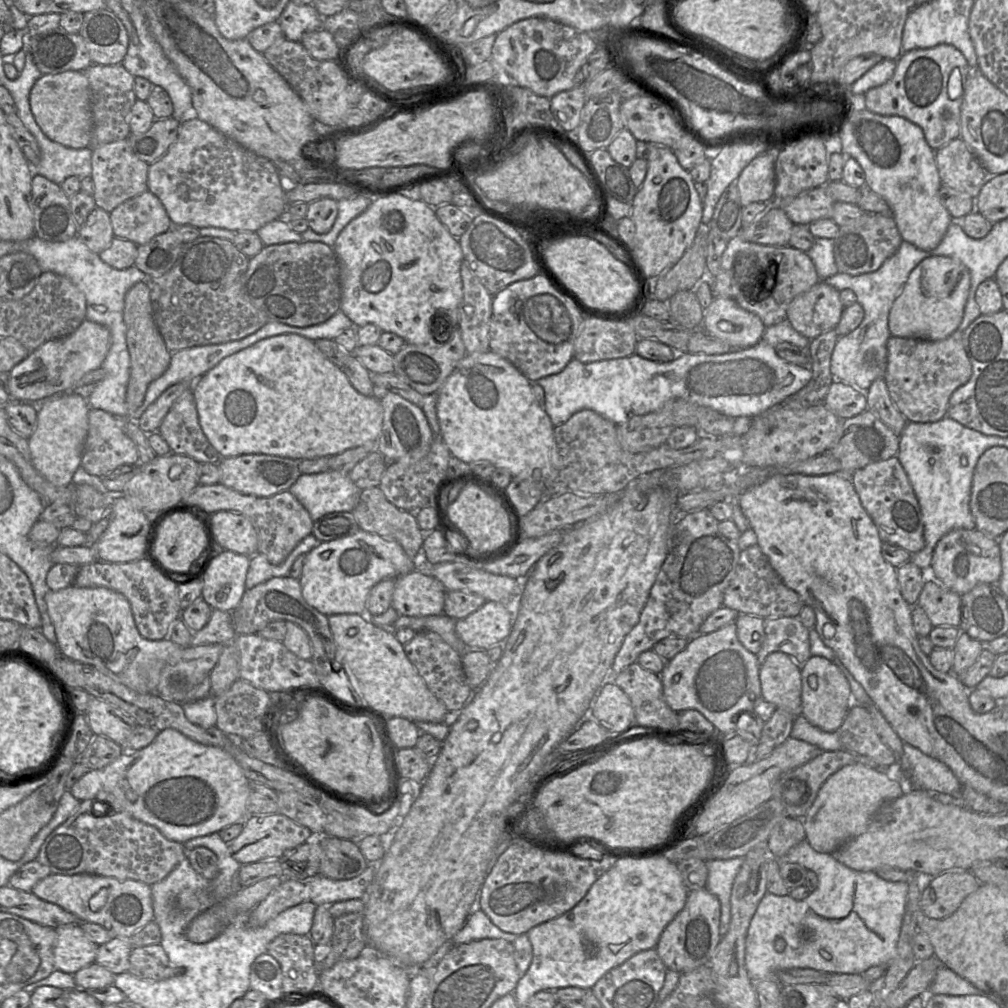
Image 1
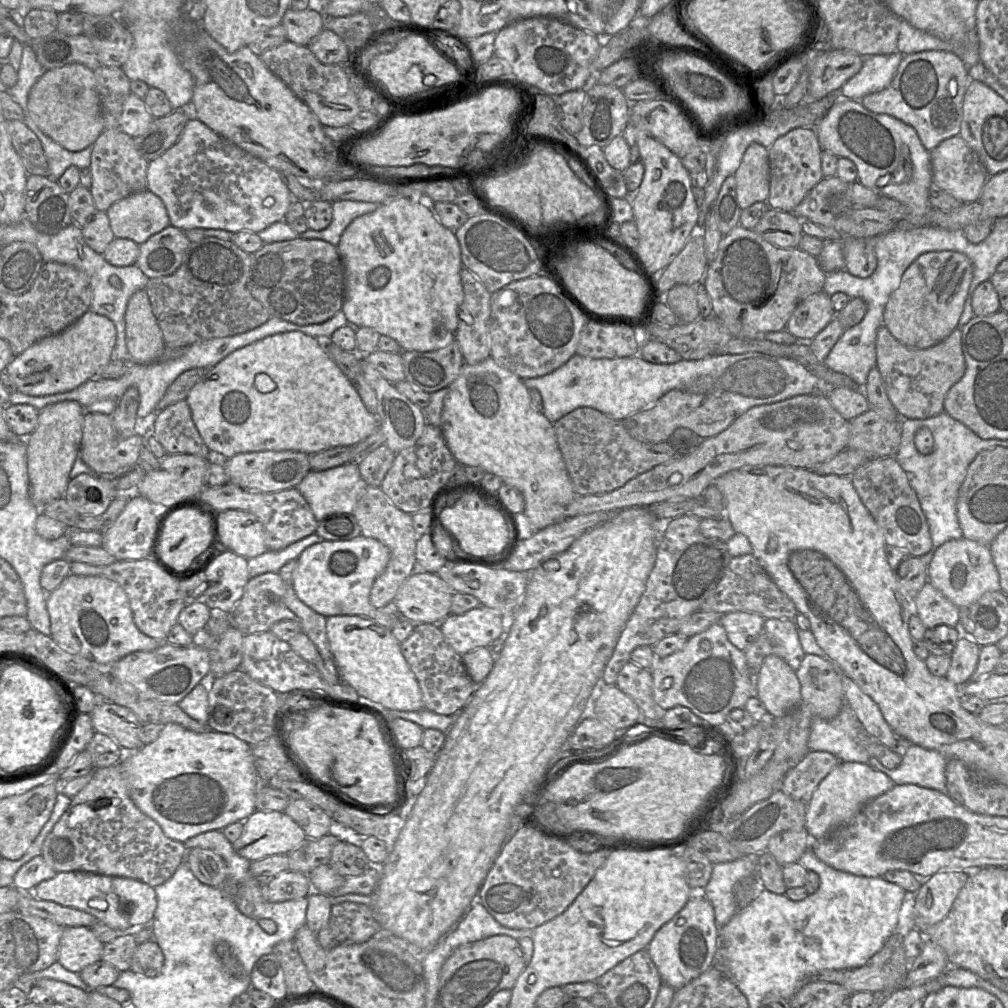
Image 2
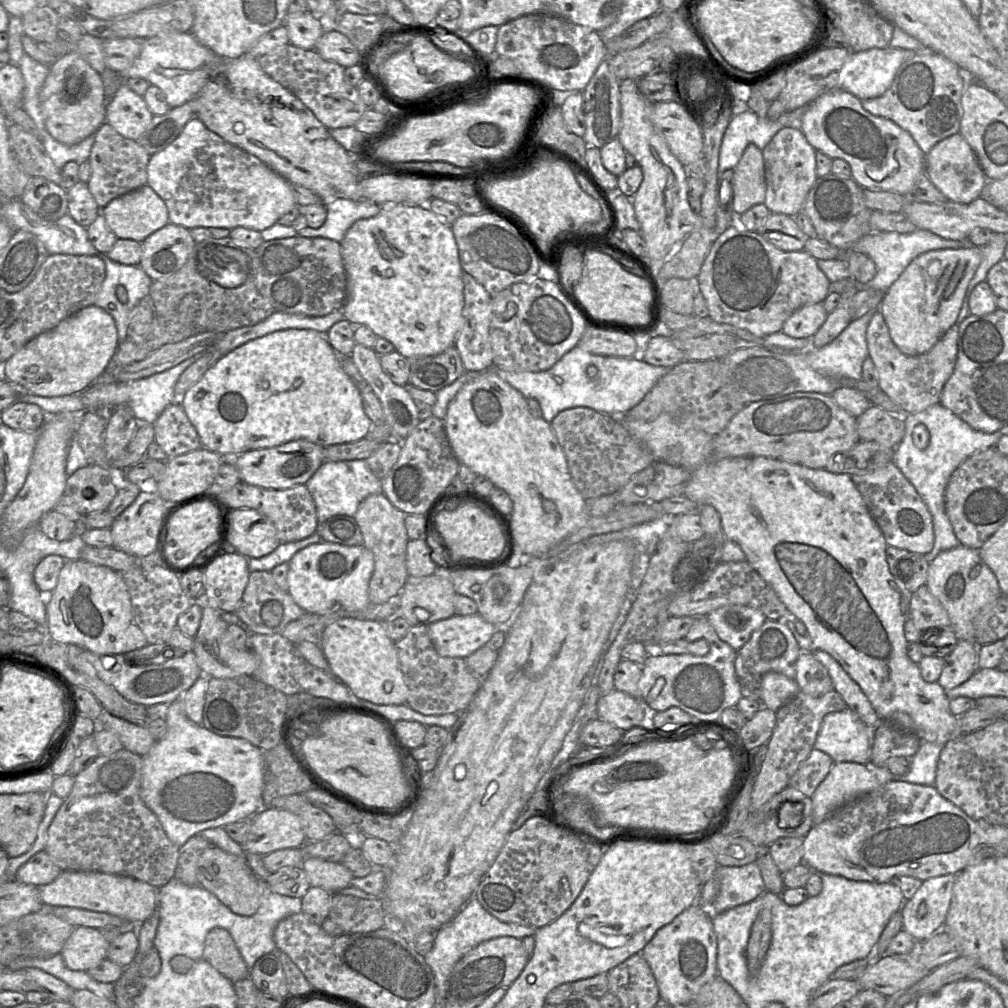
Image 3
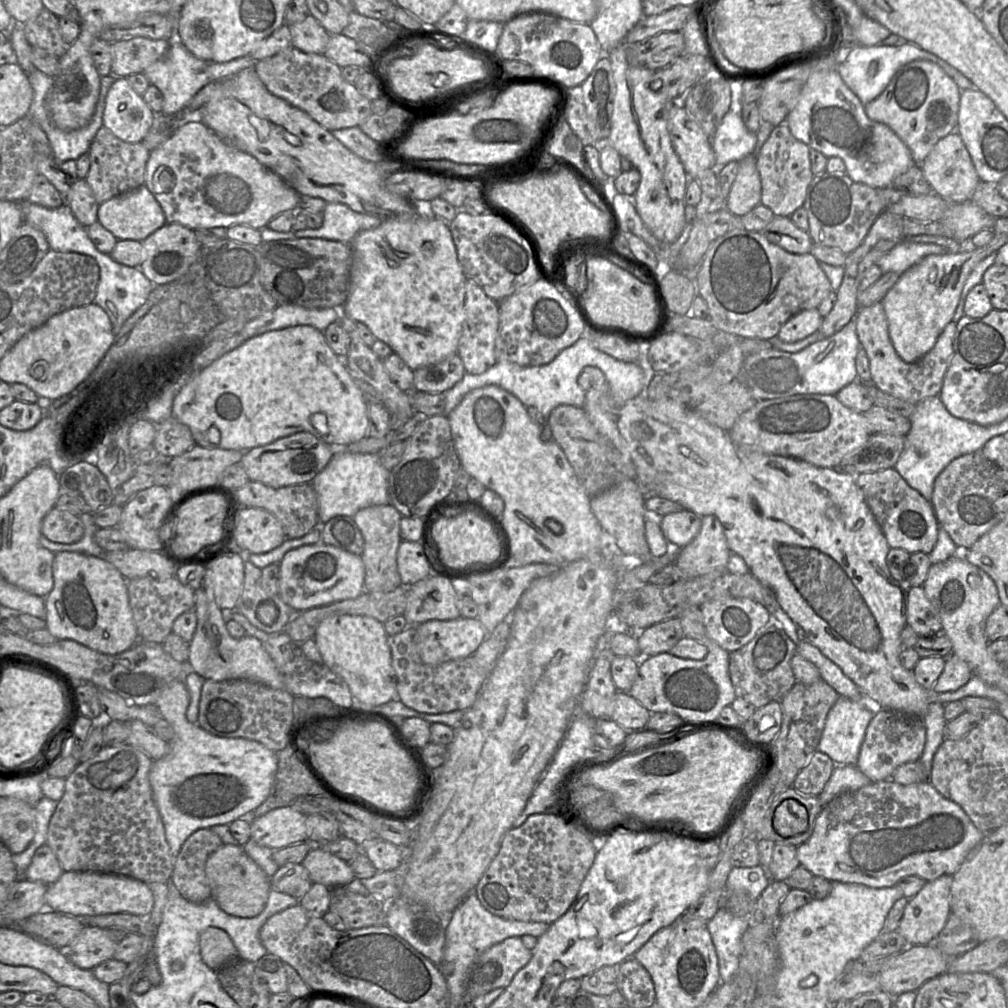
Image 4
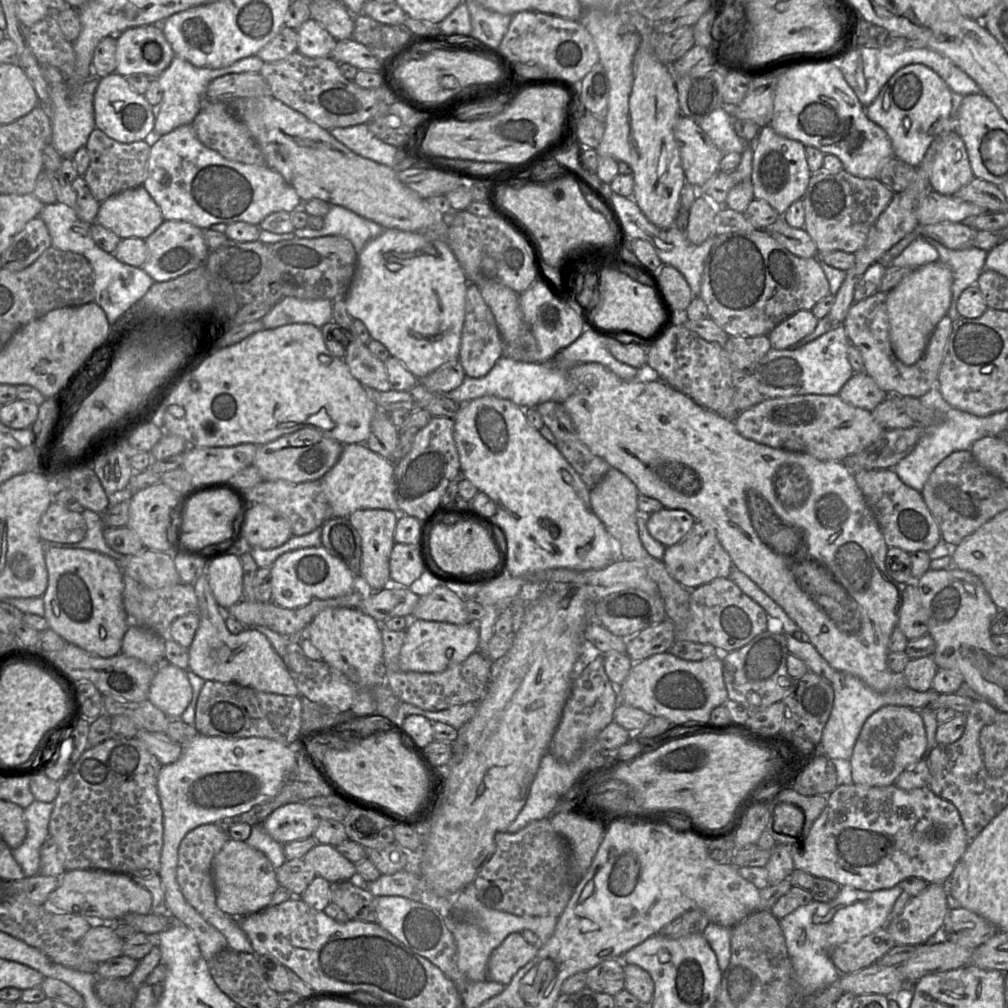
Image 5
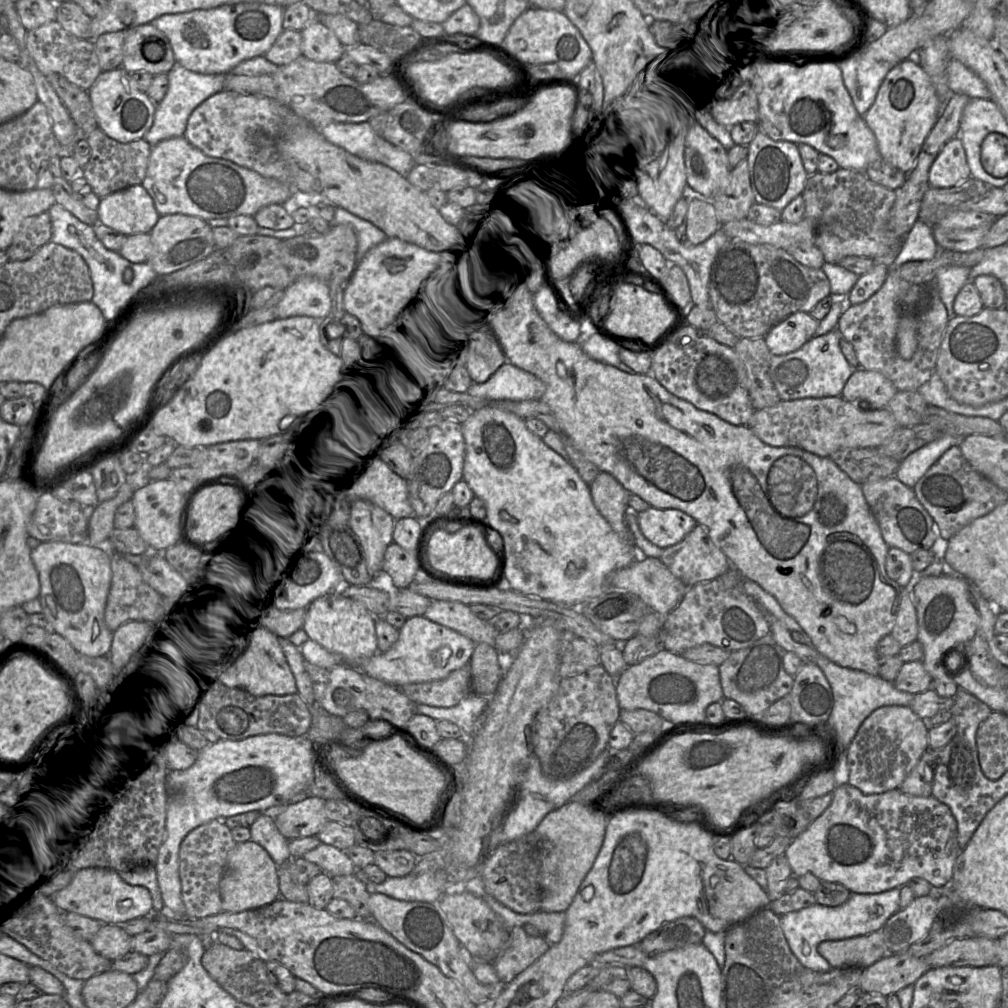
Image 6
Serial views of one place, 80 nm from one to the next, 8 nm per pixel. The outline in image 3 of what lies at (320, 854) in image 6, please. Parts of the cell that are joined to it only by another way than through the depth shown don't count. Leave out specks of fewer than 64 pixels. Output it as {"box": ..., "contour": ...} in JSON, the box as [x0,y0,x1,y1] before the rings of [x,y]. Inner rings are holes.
{"box":[301,858,352,893],"contour":[[[305,858],[301,864],[311,886],[321,887],[329,893],[337,893],[350,885],[352,873],[341,862],[321,858]]]}

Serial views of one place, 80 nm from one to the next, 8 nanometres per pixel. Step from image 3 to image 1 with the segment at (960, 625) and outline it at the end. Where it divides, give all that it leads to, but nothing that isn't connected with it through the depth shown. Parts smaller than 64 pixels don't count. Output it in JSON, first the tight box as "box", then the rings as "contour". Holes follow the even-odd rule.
{"box":[931,529,1002,596],"contour":[[[977,529],[950,531],[934,549],[931,572],[934,579],[961,596],[980,583],[999,582],[1002,575],[999,539],[989,537]]]}

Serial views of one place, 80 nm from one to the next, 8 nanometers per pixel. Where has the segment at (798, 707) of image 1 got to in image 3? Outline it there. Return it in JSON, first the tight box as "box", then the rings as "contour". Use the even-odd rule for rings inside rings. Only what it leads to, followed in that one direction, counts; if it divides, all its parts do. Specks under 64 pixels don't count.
{"box":[759,672,799,712],"contour":[[[767,672],[762,677],[759,700],[763,707],[777,712],[799,691],[795,679],[788,678],[777,672]]]}

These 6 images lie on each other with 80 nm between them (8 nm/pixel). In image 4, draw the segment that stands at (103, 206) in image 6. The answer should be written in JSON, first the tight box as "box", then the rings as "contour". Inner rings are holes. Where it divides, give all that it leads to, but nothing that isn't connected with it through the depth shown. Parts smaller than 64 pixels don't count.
{"box":[97,184,166,241],"contour":[[[144,184],[99,204],[97,220],[118,240],[138,241],[143,241],[166,223],[162,207]]]}

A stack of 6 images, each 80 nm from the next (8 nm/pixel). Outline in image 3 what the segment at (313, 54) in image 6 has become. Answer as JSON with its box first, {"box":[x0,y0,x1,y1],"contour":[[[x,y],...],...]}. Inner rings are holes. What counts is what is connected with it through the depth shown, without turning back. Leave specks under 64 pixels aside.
{"box":[284,11,326,50],"contour":[[[310,11],[303,14],[286,15],[284,21],[290,44],[312,50],[326,30],[326,23],[316,18]]]}

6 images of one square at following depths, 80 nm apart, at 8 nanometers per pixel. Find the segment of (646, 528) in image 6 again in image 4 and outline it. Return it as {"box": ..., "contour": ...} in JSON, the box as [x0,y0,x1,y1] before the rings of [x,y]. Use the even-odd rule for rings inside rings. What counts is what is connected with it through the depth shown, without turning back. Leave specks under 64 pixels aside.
{"box":[660,509,701,552],"contour":[[[682,509],[663,516],[660,528],[665,539],[677,552],[697,536],[701,529],[701,518],[690,510]]]}

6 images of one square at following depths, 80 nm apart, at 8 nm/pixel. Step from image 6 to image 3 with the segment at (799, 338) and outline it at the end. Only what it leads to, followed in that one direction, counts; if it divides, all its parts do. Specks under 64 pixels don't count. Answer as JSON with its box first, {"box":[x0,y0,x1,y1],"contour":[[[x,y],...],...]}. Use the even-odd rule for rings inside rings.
{"box":[781,303,827,338],"contour":[[[823,303],[802,306],[784,322],[781,331],[793,338],[812,338],[827,315]]]}

